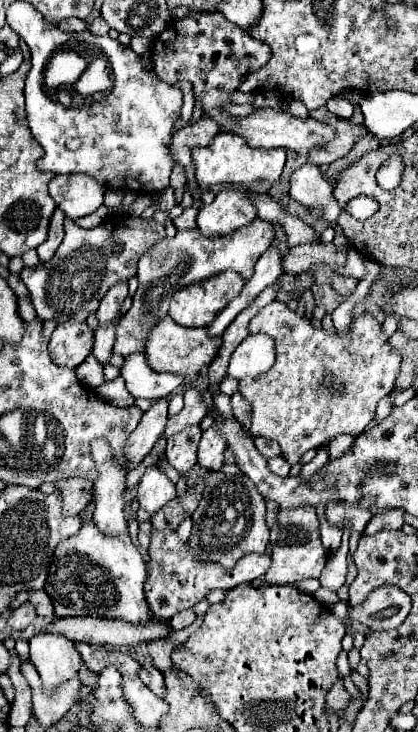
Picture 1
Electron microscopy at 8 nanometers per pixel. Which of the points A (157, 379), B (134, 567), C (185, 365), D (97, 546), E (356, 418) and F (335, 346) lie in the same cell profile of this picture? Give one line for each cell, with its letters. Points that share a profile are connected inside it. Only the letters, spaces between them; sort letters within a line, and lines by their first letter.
A
B D
C
E F

